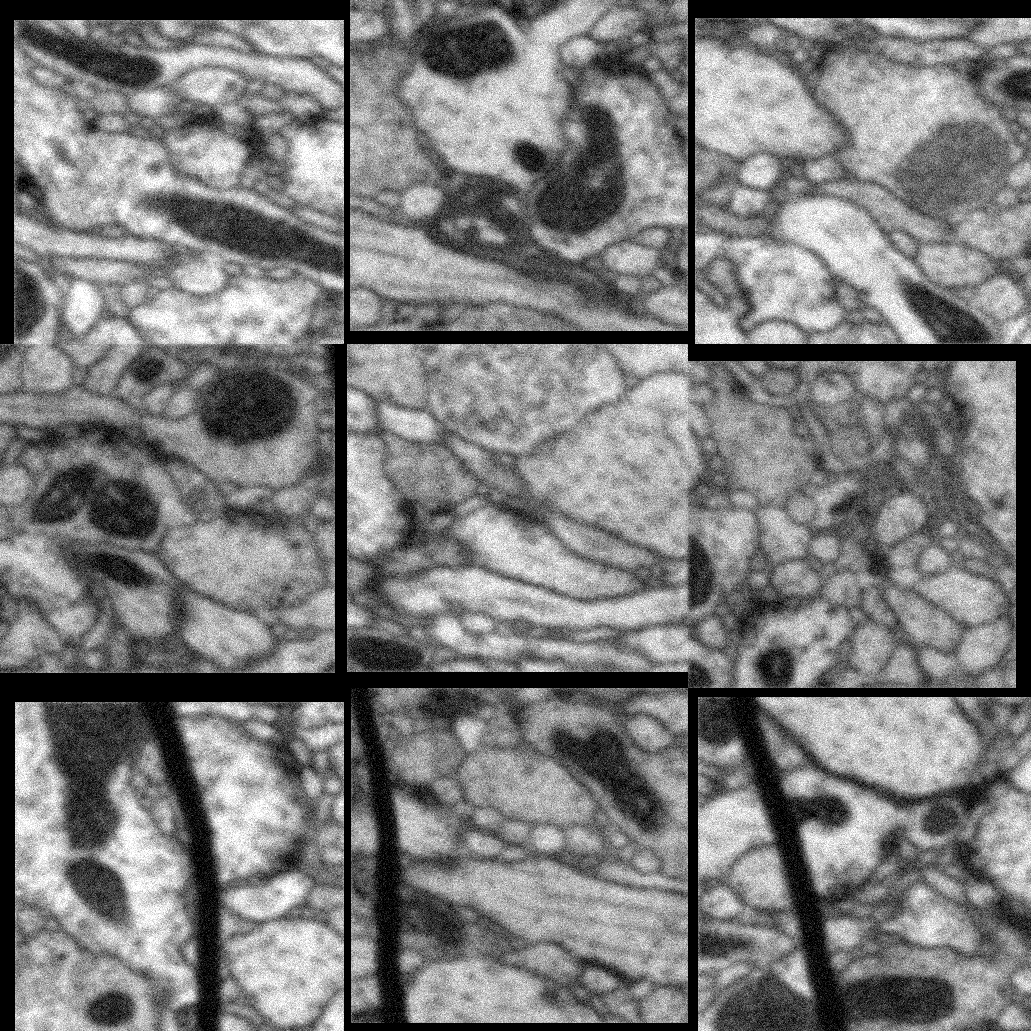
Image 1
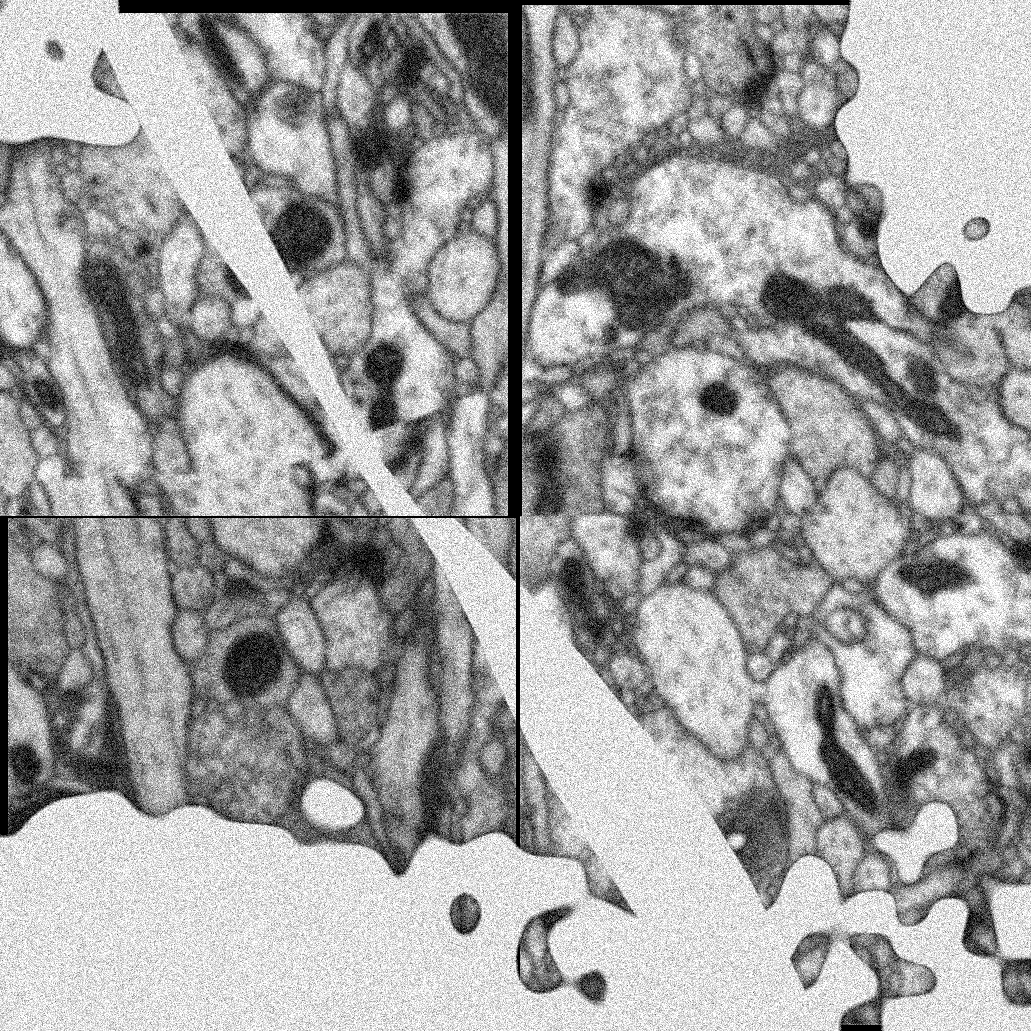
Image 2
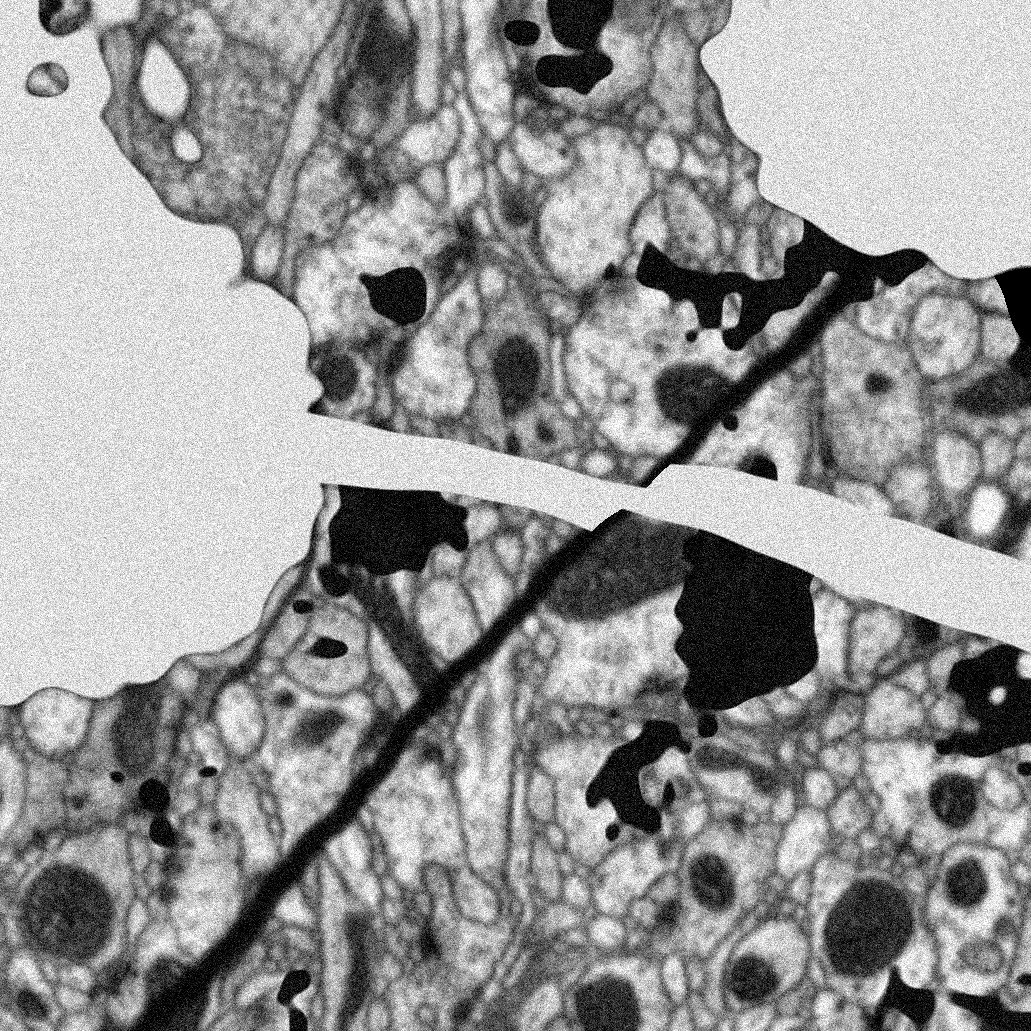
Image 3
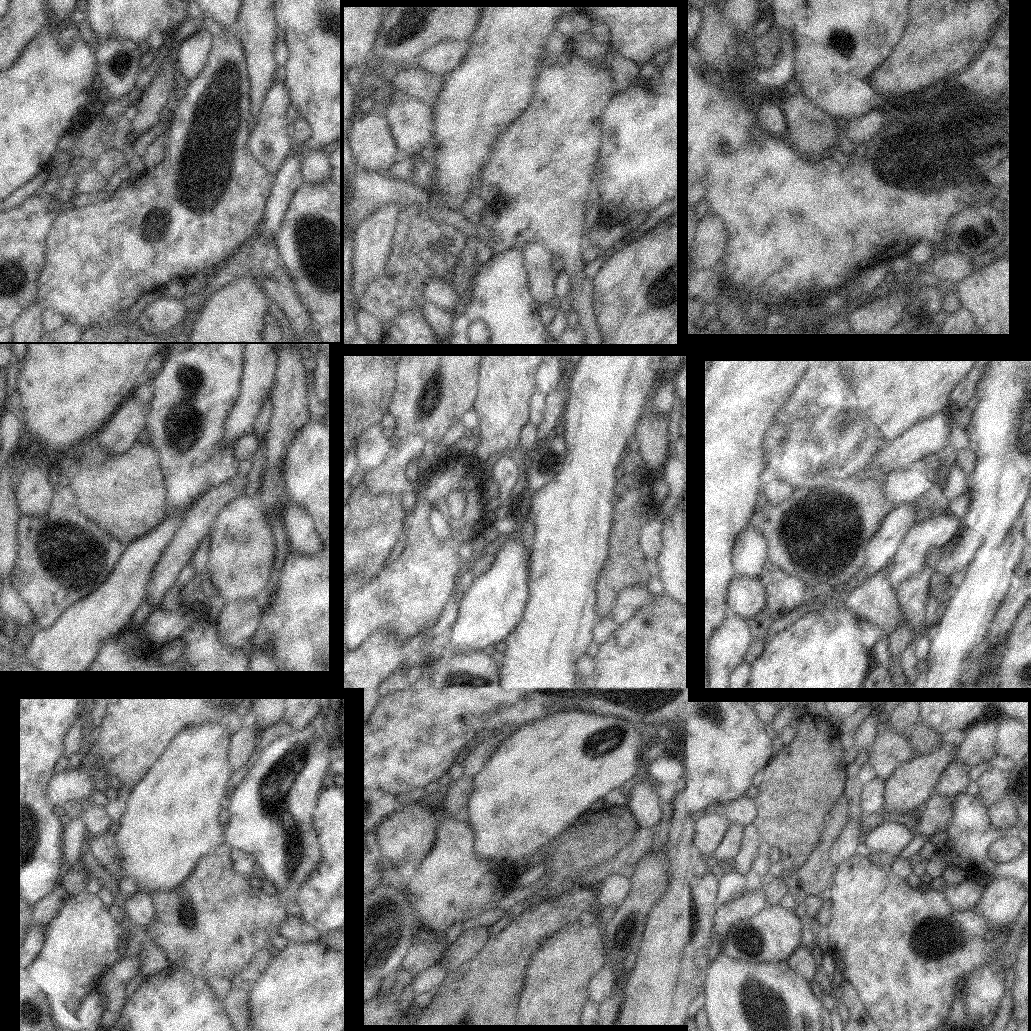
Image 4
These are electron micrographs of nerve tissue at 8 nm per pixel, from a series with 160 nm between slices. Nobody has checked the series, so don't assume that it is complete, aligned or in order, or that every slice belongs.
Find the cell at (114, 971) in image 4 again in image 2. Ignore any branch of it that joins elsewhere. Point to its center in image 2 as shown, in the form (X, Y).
(708, 553)

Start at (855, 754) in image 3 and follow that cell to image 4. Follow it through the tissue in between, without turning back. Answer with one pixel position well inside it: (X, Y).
(954, 780)

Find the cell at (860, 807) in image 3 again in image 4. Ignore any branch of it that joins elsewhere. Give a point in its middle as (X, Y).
(936, 815)

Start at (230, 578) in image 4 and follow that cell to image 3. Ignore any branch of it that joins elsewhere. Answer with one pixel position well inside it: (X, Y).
(446, 615)

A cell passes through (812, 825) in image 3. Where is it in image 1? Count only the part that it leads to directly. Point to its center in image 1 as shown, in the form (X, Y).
(783, 541)

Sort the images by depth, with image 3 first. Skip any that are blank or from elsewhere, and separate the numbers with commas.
3, 1, 2, 4

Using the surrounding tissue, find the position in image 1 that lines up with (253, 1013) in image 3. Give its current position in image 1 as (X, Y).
(35, 601)

